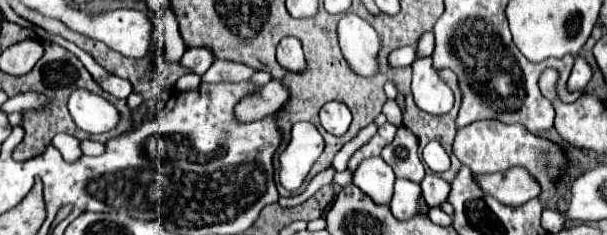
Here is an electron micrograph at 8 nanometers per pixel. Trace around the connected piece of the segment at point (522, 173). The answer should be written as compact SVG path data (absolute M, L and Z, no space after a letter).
M509 169L507 173L473 175L477 185L503 205L523 205L539 195L539 183L525 169Z

